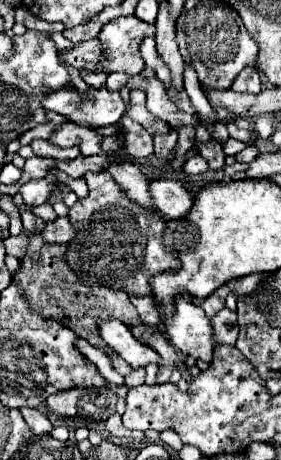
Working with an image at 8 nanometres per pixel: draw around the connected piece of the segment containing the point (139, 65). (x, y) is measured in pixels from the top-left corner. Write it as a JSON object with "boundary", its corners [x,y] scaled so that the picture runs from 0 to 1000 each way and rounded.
{"boundary":[[[423,37],[367,54],[345,85],[359,89],[359,128],[345,154],[367,159],[452,159],[488,163],[516,146],[488,115],[488,98],[509,80],[544,76],[544,54],[509,54],[488,37]]]}

